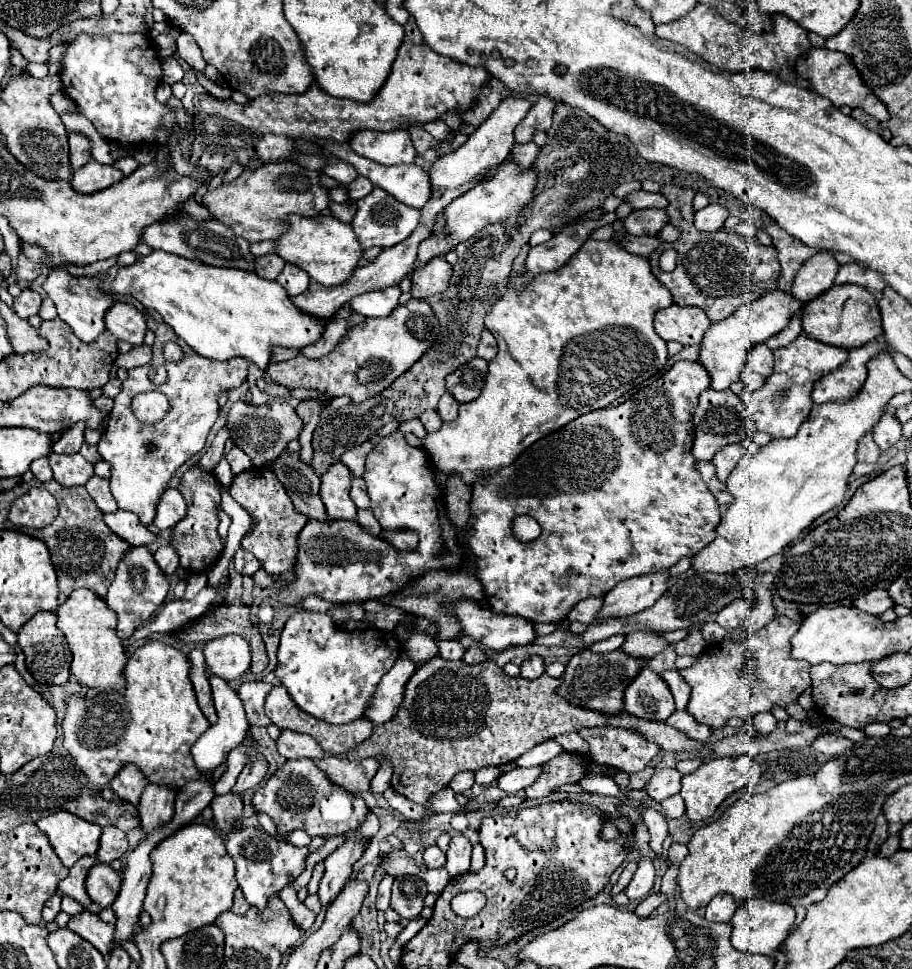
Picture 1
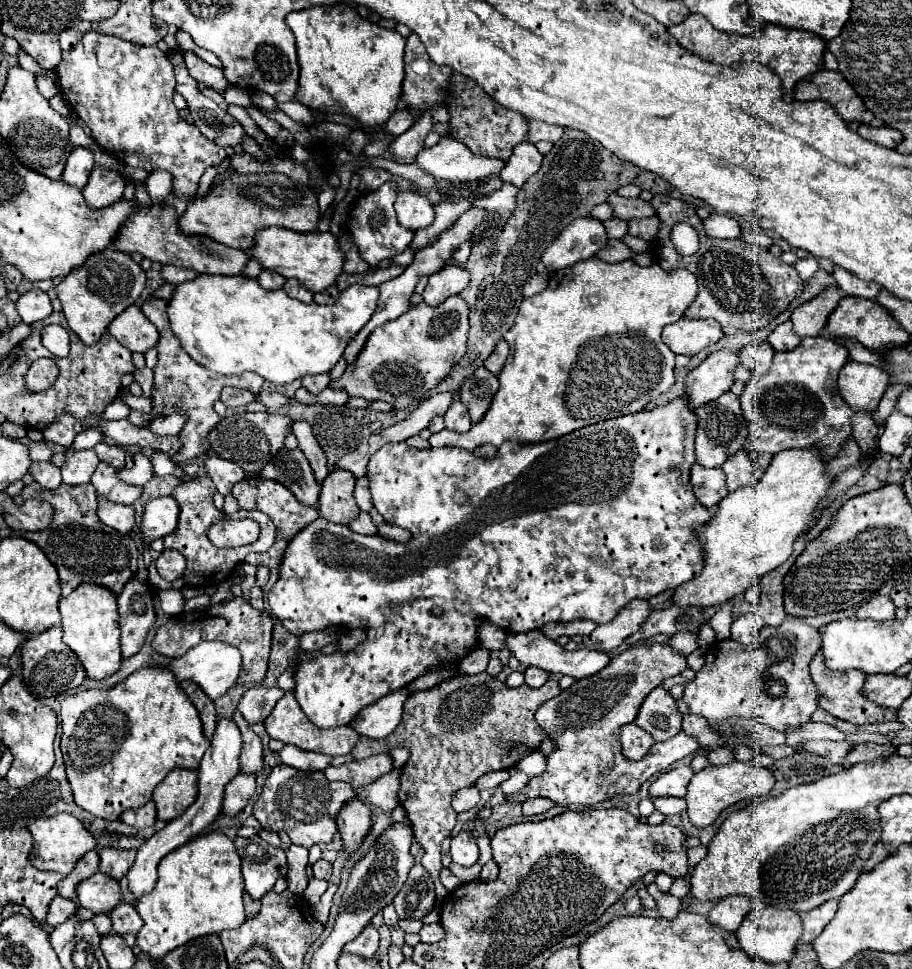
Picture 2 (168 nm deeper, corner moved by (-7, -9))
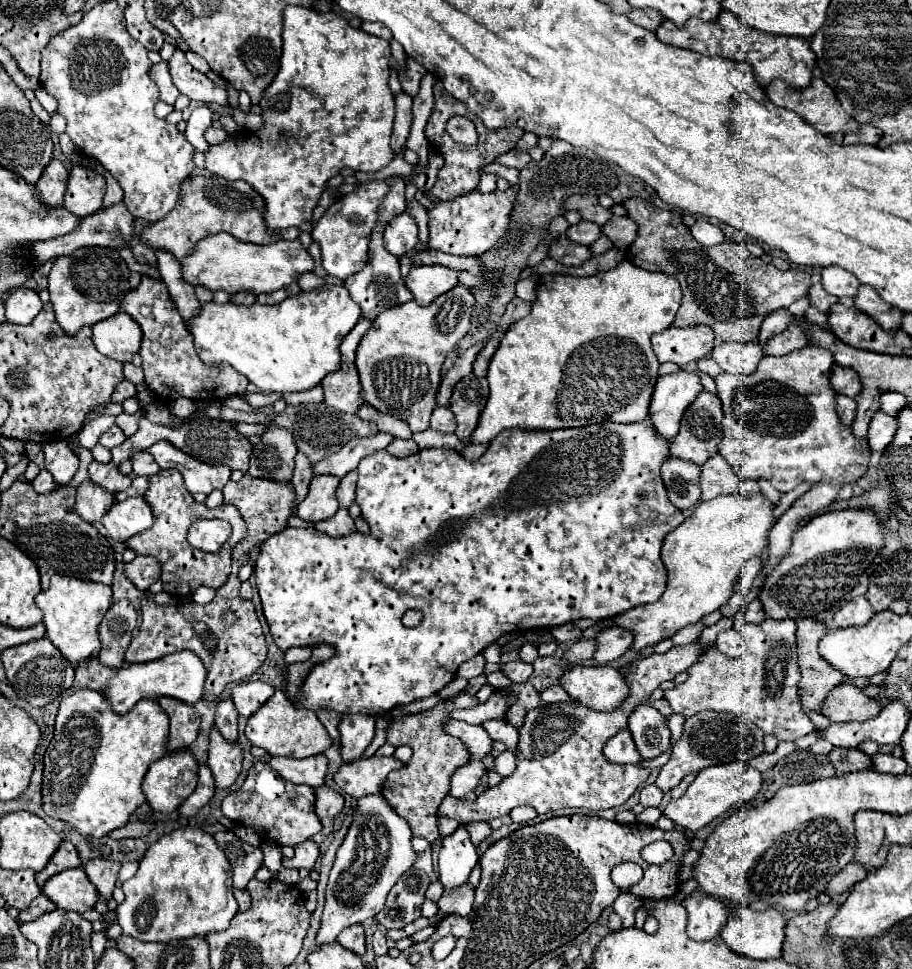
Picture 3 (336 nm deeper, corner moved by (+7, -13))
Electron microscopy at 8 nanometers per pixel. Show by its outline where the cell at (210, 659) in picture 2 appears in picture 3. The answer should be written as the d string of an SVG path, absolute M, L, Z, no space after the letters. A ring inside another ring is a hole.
M180 650L174 654L168 654L160 660L152 660L148 664L124 664L122 670L110 680L104 694L108 696L114 712L124 714L128 712L140 698L160 698L160 696L172 696L186 704L196 704L202 700L206 684L206 666L192 650Z

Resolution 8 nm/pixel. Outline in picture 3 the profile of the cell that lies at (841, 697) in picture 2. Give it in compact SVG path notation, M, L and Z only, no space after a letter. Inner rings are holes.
M804 618L798 622L798 666L800 666L800 702L808 712L822 712L822 702L826 702L830 690L842 684L844 674L834 670L818 654L818 642L826 634L826 626L814 618Z

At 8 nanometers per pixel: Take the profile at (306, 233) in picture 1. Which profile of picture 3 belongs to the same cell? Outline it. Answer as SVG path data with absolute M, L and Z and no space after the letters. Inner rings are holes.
M220 232L204 238L196 244L194 254L182 258L182 276L186 282L202 284L208 290L226 290L230 294L250 290L254 294L268 294L280 288L288 288L298 282L298 276L314 270L314 260L300 240L278 240L268 246L240 242L232 234Z

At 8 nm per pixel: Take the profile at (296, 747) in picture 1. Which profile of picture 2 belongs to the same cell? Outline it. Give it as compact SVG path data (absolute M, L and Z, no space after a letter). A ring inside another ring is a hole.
M284 746L280 752L280 758L284 764L298 768L298 770L308 770L308 772L310 770L324 770L332 762L330 756L296 750L296 746Z

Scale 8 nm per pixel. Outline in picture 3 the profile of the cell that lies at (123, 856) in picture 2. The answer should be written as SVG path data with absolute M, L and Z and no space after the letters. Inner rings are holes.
M94 860L94 862L88 862L84 866L90 882L98 888L100 896L104 900L108 900L114 892L114 886L116 886L116 876L118 876L118 870L120 870L120 862L114 862L114 860Z

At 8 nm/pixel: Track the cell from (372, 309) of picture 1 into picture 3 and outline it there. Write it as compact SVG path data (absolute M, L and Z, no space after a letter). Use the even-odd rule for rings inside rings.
M326 284L318 292L302 292L276 306L206 302L186 324L206 366L230 364L262 392L302 392L338 370L338 346L360 314L362 310L358 310L358 304L346 294L344 286Z

